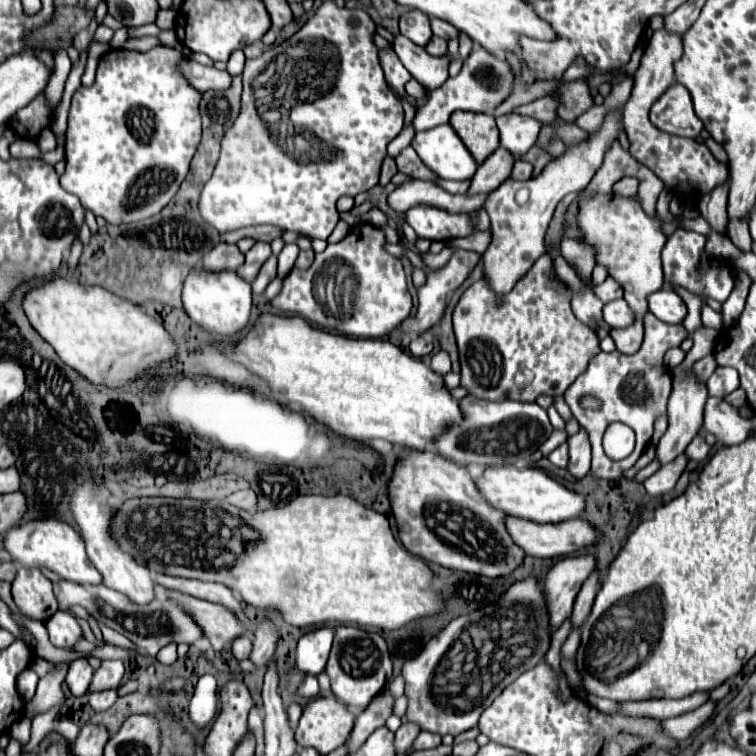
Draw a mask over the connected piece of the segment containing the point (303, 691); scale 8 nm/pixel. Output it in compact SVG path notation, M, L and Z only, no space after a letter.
M306 677L306 681L302 683L302 687L298 689L298 695L300 697L306 697L306 699L312 699L312 697L316 697L318 695L318 681L316 681L316 677Z

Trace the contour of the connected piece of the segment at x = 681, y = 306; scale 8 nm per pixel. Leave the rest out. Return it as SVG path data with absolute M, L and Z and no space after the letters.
M672 289L652 293L648 297L648 309L664 323L682 323L686 317L686 303Z

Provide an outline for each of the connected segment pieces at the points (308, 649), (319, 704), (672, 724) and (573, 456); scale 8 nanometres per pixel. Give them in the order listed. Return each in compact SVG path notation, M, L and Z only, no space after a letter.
M320 627L310 633L304 633L296 647L298 669L308 675L318 675L320 671L324 671L332 647L332 639L334 639L332 627Z
M334 695L312 699L300 717L296 741L300 747L316 747L322 755L344 745L354 727L354 715Z
M706 701L702 707L694 711L662 721L662 729L666 729L664 733L674 739L688 739L700 725L704 725L712 717L714 709L716 709L716 701Z
M580 429L578 435L568 439L570 445L570 461L568 461L568 473L574 479L582 479L590 471L590 441L584 429Z

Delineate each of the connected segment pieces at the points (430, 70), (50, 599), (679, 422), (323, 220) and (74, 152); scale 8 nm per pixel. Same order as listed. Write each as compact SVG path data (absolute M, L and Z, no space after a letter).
M400 33L394 35L394 53L402 61L402 65L412 73L416 81L420 81L428 91L440 87L448 79L448 65L452 57L430 57L424 47L414 45L408 37Z
M18 569L18 575L12 583L12 599L24 617L40 623L46 623L58 609L52 581L38 569Z
M690 371L686 379L674 381L674 391L668 401L668 431L662 435L660 443L656 445L656 461L660 465L668 465L678 455L684 453L688 443L694 439L694 435L702 429L702 415L704 415L704 403L708 399L708 391L702 383L696 381L694 373Z
M324 1L318 7L318 11L306 21L306 25L296 35L282 41L278 47L264 51L256 59L246 59L246 65L242 71L242 83L244 83L242 111L240 111L236 123L228 129L228 133L222 139L220 161L214 169L214 175L204 185L204 191L200 197L200 213L202 213L204 221L208 221L220 233L234 231L240 227L270 223L270 225L282 227L284 231L306 233L312 239L328 239L330 237L332 229L338 223L338 221L334 221L334 209L336 209L338 197L342 197L342 195L354 197L358 193L370 191L378 183L380 167L382 167L382 161L386 157L386 145L404 127L404 109L402 109L402 103L394 97L392 89L386 85L382 65L378 61L378 49L374 45L374 33L376 33L376 25L364 9L346 9L346 7L338 7L334 1Z
M158 45L146 53L128 51L128 49L110 49L98 63L94 85L92 87L78 87L76 93L72 95L72 105L70 105L70 115L68 115L68 133L66 133L66 173L60 177L60 183L66 191L74 193L80 199L84 209L90 209L94 215L102 215L112 225L134 223L134 221L142 221L146 217L160 213L162 207L176 195L180 183L188 175L188 167L190 167L190 161L196 153L200 133L202 133L200 131L200 111L198 111L202 93L196 91L186 81L186 77L180 73L178 61L182 61L182 59L184 59L184 55L180 51L176 51L172 47L164 47L164 45Z

